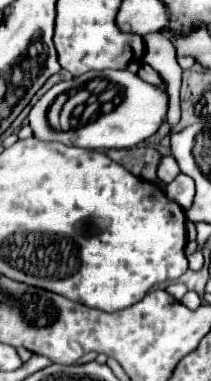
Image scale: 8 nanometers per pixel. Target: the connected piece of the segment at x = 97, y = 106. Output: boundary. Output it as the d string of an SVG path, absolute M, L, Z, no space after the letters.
M89 71L81 75L81 91L89 89L89 99L83 103L81 113L73 113L69 117L69 129L67 131L53 131L47 123L47 111L55 97L59 93L67 93L65 89L67 83L59 83L51 87L29 111L29 125L33 129L33 135L39 141L59 141L63 145L71 147L85 147L85 149L97 149L97 151L107 151L107 149L129 149L137 147L141 141L149 139L163 119L167 117L167 93L163 93L159 87L149 85L141 81L137 75L131 71Z

